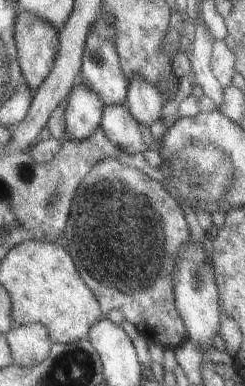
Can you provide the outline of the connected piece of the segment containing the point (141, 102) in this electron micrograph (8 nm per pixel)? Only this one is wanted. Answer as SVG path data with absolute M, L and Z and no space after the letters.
M135 76L128 82L124 105L139 124L149 127L162 118L162 110L166 104L161 92L147 80Z

